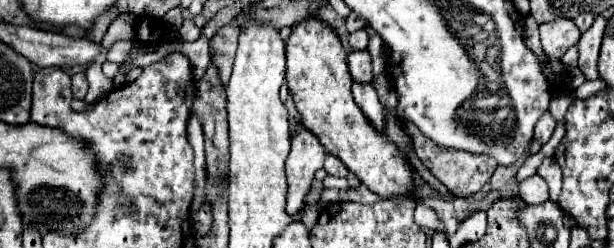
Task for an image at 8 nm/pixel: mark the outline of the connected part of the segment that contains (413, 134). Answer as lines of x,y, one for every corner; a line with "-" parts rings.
402,120
402,128
406,130
406,134
412,138
416,156
422,160
422,164
448,188
450,194
458,196
458,198
466,198
472,196
476,192
480,192
480,188
490,180
490,176
494,174
496,168
496,160
486,156
486,154
470,154
464,150
452,150
452,148
442,148
436,146
430,138
426,138
412,122
404,122

